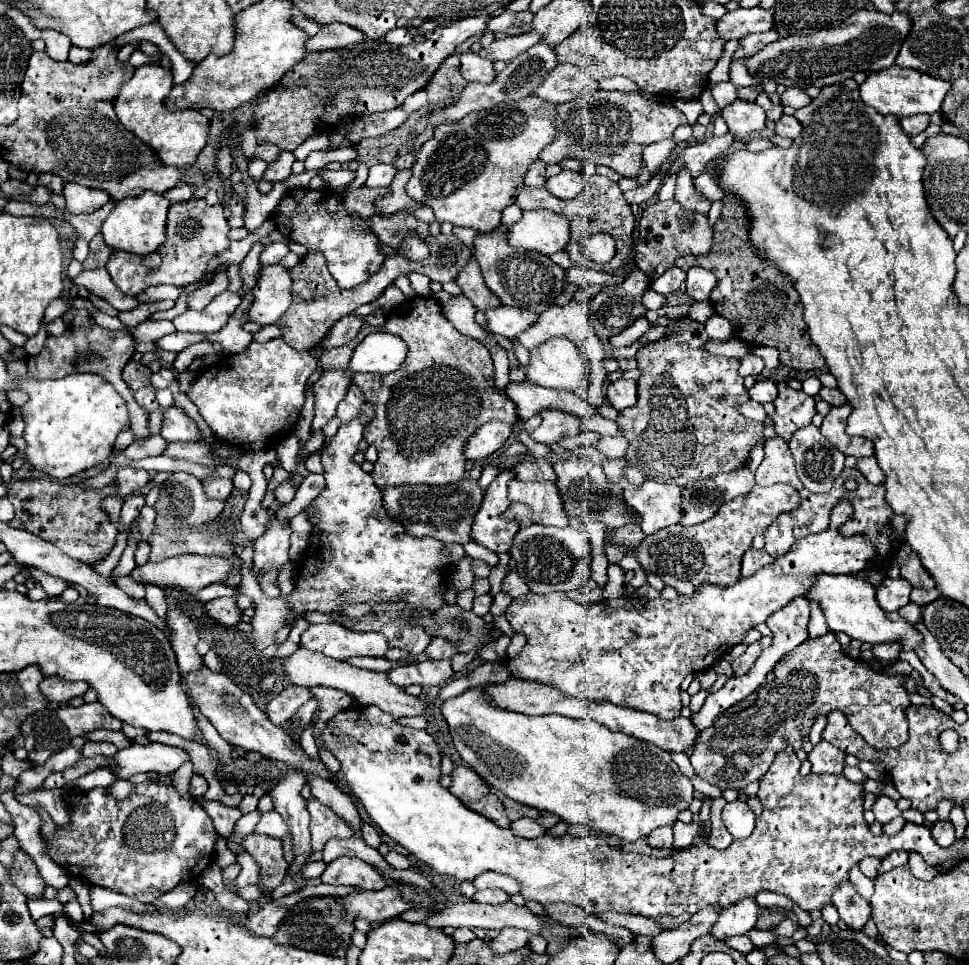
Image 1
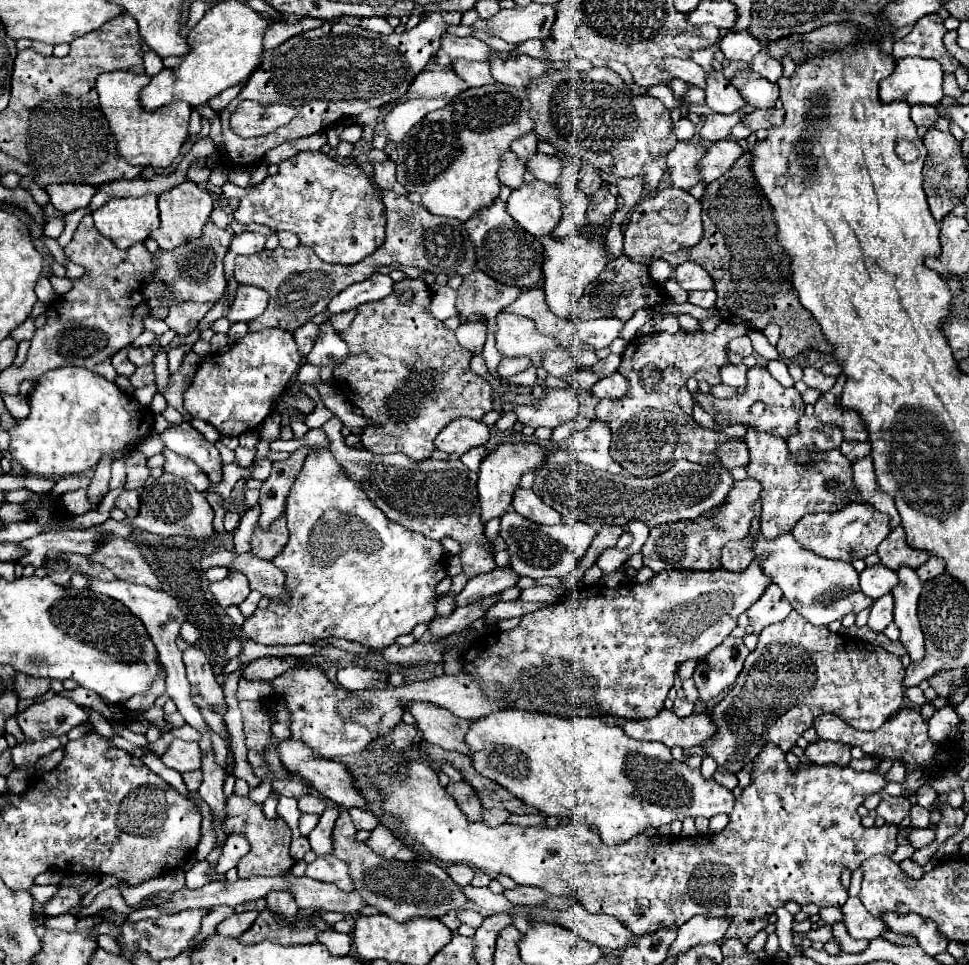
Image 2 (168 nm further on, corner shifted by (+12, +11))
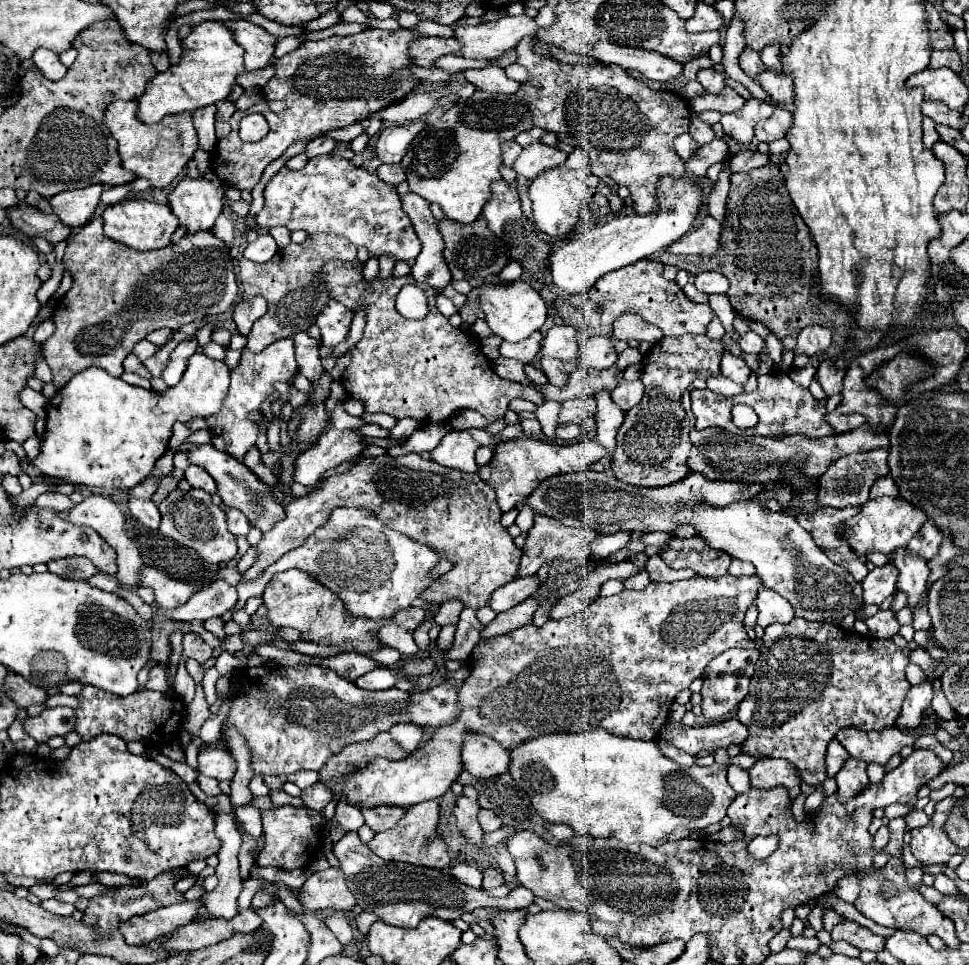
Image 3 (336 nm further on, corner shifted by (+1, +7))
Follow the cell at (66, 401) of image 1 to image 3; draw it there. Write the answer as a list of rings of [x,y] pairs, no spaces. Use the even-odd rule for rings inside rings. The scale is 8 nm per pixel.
[[[196,352],[188,360],[188,368],[182,380],[168,388],[166,392],[144,390],[140,386],[130,386],[122,378],[114,378],[102,368],[86,368],[78,372],[48,404],[46,432],[42,436],[42,450],[32,464],[46,476],[62,478],[76,486],[128,490],[140,484],[154,468],[156,460],[168,450],[168,440],[172,436],[172,426],[176,422],[188,424],[194,418],[210,418],[222,408],[230,384],[230,370],[224,362],[212,360],[202,352]]]

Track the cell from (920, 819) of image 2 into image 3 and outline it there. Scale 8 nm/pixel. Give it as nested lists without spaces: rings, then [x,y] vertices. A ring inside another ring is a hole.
[[[912,810],[910,814],[906,814],[906,816],[904,816],[904,822],[906,822],[906,826],[908,826],[908,828],[920,828],[920,826],[928,824],[928,822],[930,822],[930,818],[926,816],[926,812],[924,812],[924,810]]]

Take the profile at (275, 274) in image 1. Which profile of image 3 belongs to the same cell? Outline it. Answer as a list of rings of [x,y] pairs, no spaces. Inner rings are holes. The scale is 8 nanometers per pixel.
[[[252,298],[248,302],[238,302],[234,308],[234,322],[240,334],[248,336],[254,322],[266,314],[266,300],[264,298]]]

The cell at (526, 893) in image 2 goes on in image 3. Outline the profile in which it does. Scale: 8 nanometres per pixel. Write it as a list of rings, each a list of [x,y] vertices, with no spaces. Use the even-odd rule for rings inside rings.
[[[348,832],[340,842],[334,844],[334,856],[340,860],[340,868],[348,882],[350,892],[354,894],[358,906],[366,912],[374,912],[382,922],[390,926],[414,928],[422,918],[436,916],[442,920],[456,920],[464,912],[472,912],[474,908],[498,908],[498,910],[518,910],[528,908],[534,902],[534,894],[518,886],[506,898],[490,898],[482,890],[474,890],[470,886],[460,884],[452,874],[450,868],[444,870],[430,870],[422,866],[386,862],[378,858],[360,838],[356,832]]]

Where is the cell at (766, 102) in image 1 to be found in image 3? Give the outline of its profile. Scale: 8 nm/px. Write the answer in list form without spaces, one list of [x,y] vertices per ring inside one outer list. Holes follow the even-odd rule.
[[[766,70],[758,78],[760,86],[778,102],[778,104],[792,104],[794,102],[794,84],[788,74]]]

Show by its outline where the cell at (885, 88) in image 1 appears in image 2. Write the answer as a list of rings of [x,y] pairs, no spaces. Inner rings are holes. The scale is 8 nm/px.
[[[899,58],[891,76],[879,82],[879,100],[883,104],[907,100],[909,104],[937,106],[943,98],[943,70],[937,60]]]

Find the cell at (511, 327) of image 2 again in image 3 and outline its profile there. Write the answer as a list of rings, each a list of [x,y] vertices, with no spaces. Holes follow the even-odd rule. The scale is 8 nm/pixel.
[[[500,282],[500,284],[484,284],[480,290],[480,306],[486,314],[486,322],[494,334],[502,336],[506,342],[520,342],[528,338],[536,328],[540,330],[546,320],[546,304],[540,294],[526,282]]]

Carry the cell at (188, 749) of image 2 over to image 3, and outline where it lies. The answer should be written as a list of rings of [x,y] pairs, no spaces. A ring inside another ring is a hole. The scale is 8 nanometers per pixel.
[[[208,748],[200,752],[198,768],[200,768],[200,774],[232,782],[236,772],[236,760],[228,752],[224,752],[224,748]]]

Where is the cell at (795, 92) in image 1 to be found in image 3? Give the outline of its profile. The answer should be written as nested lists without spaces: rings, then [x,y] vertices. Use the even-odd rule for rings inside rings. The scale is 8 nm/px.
[[[776,42],[768,44],[768,46],[760,52],[760,56],[762,56],[762,62],[764,62],[768,68],[774,68],[774,70],[782,72],[782,62],[780,62],[780,46],[778,46]]]

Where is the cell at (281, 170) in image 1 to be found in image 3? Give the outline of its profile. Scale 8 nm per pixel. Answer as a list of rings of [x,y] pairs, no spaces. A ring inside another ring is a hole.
[[[320,136],[320,138],[316,138],[316,140],[312,140],[312,142],[308,142],[308,146],[306,146],[306,156],[308,158],[314,158],[314,156],[324,156],[324,154],[330,154],[332,152],[332,148],[334,148],[334,140],[332,138],[328,138],[328,136]]]

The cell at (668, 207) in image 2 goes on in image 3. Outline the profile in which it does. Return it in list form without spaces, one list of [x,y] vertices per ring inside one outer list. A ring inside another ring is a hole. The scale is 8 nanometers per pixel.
[[[706,216],[702,226],[692,228],[686,236],[682,236],[682,240],[674,242],[668,248],[668,252],[672,252],[672,254],[716,256],[716,252],[720,252],[720,248],[722,248],[720,230],[722,230],[722,226],[712,216]]]

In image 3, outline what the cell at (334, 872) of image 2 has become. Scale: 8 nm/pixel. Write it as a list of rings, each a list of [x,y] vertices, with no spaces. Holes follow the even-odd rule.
[[[336,868],[314,872],[302,884],[298,900],[306,910],[334,908],[334,910],[348,912],[348,910],[352,910],[356,906],[354,896],[348,890],[342,872],[336,870]]]

